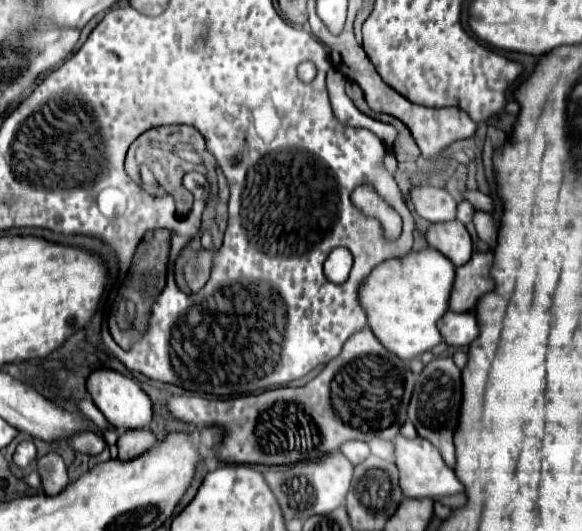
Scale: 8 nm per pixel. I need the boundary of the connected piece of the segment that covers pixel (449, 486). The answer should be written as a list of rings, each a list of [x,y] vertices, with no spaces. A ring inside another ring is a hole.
[[[398,435],[394,439],[394,463],[400,471],[400,489],[404,491],[406,497],[438,499],[444,495],[454,495],[464,491],[464,485],[458,481],[454,471],[444,463],[440,451],[436,451],[436,447],[432,447],[432,443],[428,443],[426,439],[420,439],[420,437],[406,439]]]

